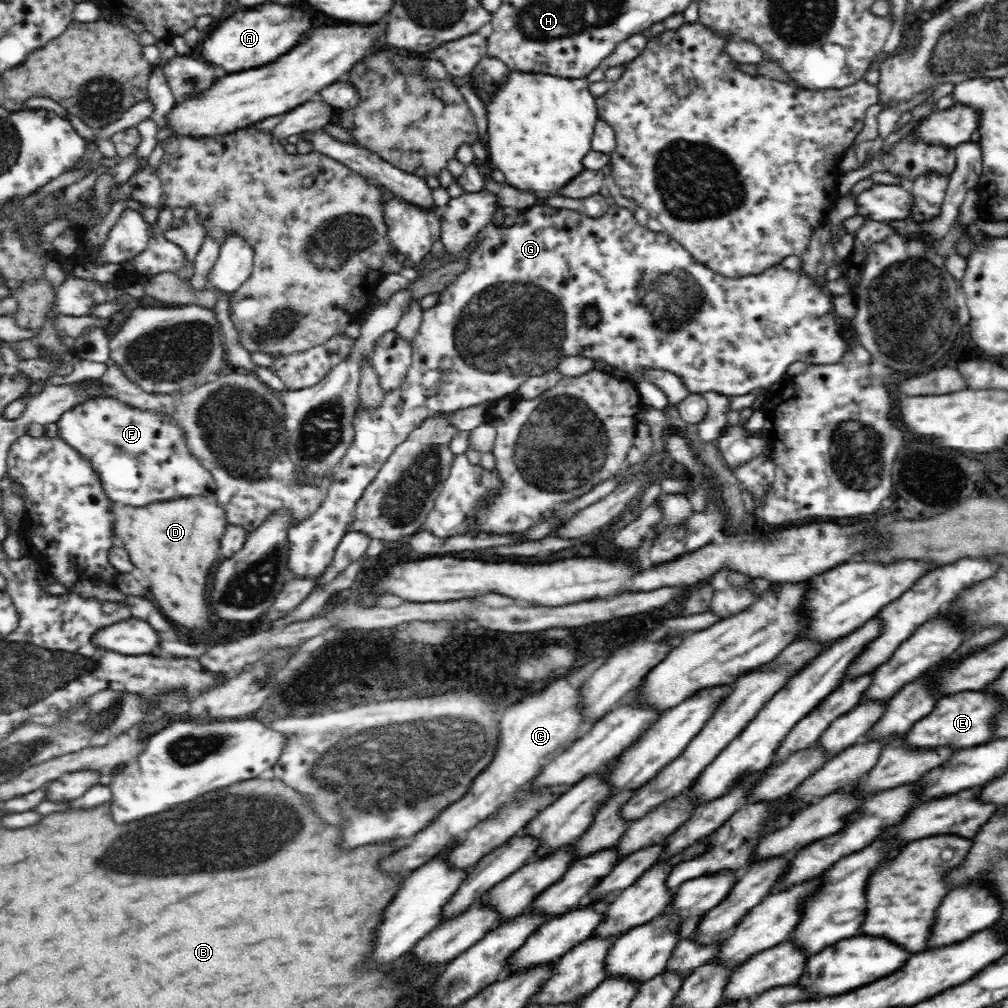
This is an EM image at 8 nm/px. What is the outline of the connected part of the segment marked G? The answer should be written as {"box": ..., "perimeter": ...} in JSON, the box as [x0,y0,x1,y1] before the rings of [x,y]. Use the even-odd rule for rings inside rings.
{"box":[287,204,848,577],"perimeter":[[[536,204],[532,207],[529,207],[524,212],[519,212],[515,215],[515,222],[512,226],[505,228],[505,226],[498,226],[493,222],[485,224],[483,230],[480,230],[480,233],[477,235],[477,239],[475,241],[476,247],[472,250],[469,258],[467,259],[468,268],[464,270],[464,272],[460,272],[458,276],[456,276],[455,280],[445,288],[446,292],[442,292],[442,296],[440,296],[437,305],[430,309],[426,309],[426,312],[423,312],[423,318],[421,320],[421,325],[419,326],[418,332],[416,336],[414,336],[412,343],[413,343],[413,362],[406,372],[406,376],[404,376],[404,381],[398,388],[392,390],[390,393],[384,392],[384,400],[382,400],[382,404],[380,406],[376,406],[374,409],[368,410],[361,404],[361,400],[358,398],[358,402],[356,402],[356,410],[355,410],[355,418],[352,422],[352,426],[354,426],[354,438],[353,441],[350,443],[346,454],[342,457],[341,463],[339,464],[338,470],[336,473],[333,474],[333,482],[332,485],[328,488],[328,494],[326,494],[327,498],[316,508],[316,512],[308,516],[308,518],[300,521],[296,526],[292,526],[287,530],[287,538],[288,538],[288,557],[289,563],[287,564],[288,569],[290,570],[290,575],[292,577],[312,577],[312,576],[319,576],[322,575],[323,572],[333,563],[336,549],[338,548],[339,542],[344,538],[344,535],[348,532],[349,526],[355,522],[355,508],[356,503],[360,502],[360,498],[364,494],[366,488],[369,487],[369,484],[377,477],[378,471],[384,466],[384,463],[392,456],[393,452],[395,451],[396,447],[399,447],[409,435],[409,432],[412,432],[415,428],[418,428],[426,419],[434,416],[436,413],[451,413],[456,412],[457,410],[464,410],[470,406],[476,406],[482,404],[484,402],[491,402],[496,401],[497,399],[501,399],[504,395],[514,393],[514,390],[520,386],[520,384],[524,384],[526,380],[530,377],[537,377],[547,373],[548,371],[556,371],[557,366],[561,364],[564,358],[568,358],[570,356],[580,356],[583,358],[588,358],[592,360],[602,360],[606,362],[608,365],[620,368],[630,374],[629,379],[631,378],[632,374],[636,373],[636,369],[659,369],[659,370],[666,370],[668,373],[672,373],[682,380],[684,383],[684,387],[688,389],[689,393],[694,394],[701,394],[707,392],[714,392],[720,395],[729,396],[730,398],[733,396],[742,396],[742,394],[750,394],[752,390],[756,390],[756,388],[765,388],[767,389],[768,386],[772,386],[773,382],[778,382],[780,380],[781,374],[786,374],[788,367],[798,361],[806,363],[807,365],[830,365],[830,364],[837,364],[841,362],[843,355],[847,352],[848,345],[842,339],[840,333],[838,333],[838,326],[836,325],[836,321],[834,318],[836,314],[832,312],[832,297],[824,290],[823,285],[821,282],[817,282],[814,278],[802,272],[801,270],[791,270],[782,265],[774,265],[770,266],[770,268],[764,270],[763,273],[760,274],[748,274],[743,277],[738,278],[730,278],[724,277],[722,274],[718,275],[716,272],[713,272],[711,268],[708,266],[701,264],[701,262],[696,261],[692,257],[692,254],[689,254],[680,244],[679,242],[674,241],[670,234],[666,233],[666,231],[662,232],[652,232],[646,226],[641,226],[636,220],[634,216],[634,212],[632,210],[621,207],[620,205],[615,204],[611,210],[606,211],[602,216],[596,218],[589,218],[588,216],[584,216],[574,210],[565,209],[565,208],[556,208],[553,206]],[[587,308],[598,308],[598,312],[600,313],[601,320],[596,326],[593,328],[588,328],[584,325],[584,311]]]}

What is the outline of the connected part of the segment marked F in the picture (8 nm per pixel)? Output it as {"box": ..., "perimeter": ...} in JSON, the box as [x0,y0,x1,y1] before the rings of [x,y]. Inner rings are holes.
{"box":[57,396,217,507],"perimeter":[[[104,396],[68,409],[60,415],[57,424],[59,437],[91,462],[93,472],[100,477],[105,493],[114,504],[140,507],[157,502],[172,502],[172,499],[194,498],[194,495],[217,499],[217,485],[212,473],[193,456],[187,442],[184,442],[183,430],[167,414],[136,409],[117,398]]]}

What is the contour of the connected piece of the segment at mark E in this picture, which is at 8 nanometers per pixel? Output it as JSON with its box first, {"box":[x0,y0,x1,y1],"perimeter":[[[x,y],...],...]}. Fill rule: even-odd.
{"box":[904,692,1006,749],"perimeter":[[[960,692],[960,694],[945,695],[936,702],[936,708],[930,716],[922,718],[920,722],[914,723],[912,729],[905,735],[904,746],[912,746],[912,749],[932,749],[938,746],[951,746],[951,748],[968,748],[968,746],[976,746],[976,744],[984,744],[988,742],[988,734],[992,732],[992,728],[984,726],[986,722],[992,720],[984,720],[988,718],[988,710],[992,710],[992,706],[1006,706],[1004,702],[992,702],[992,698],[984,698],[984,694],[980,692]]]}

